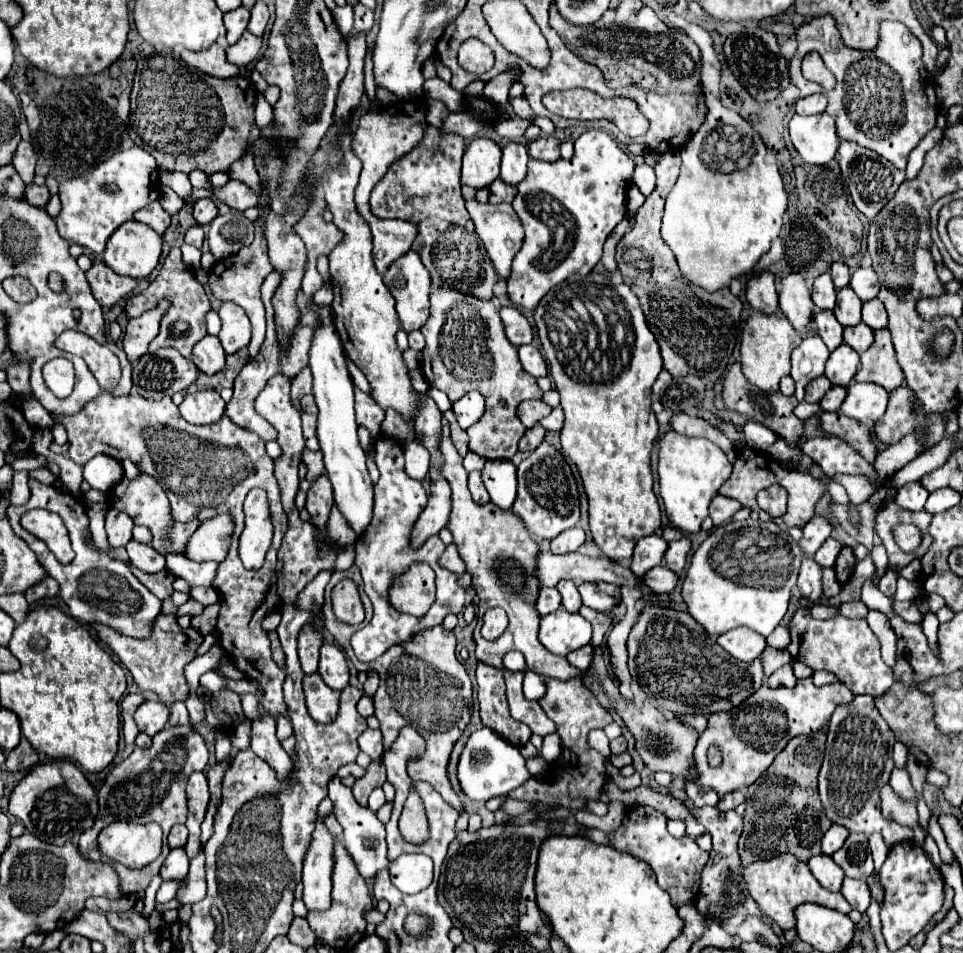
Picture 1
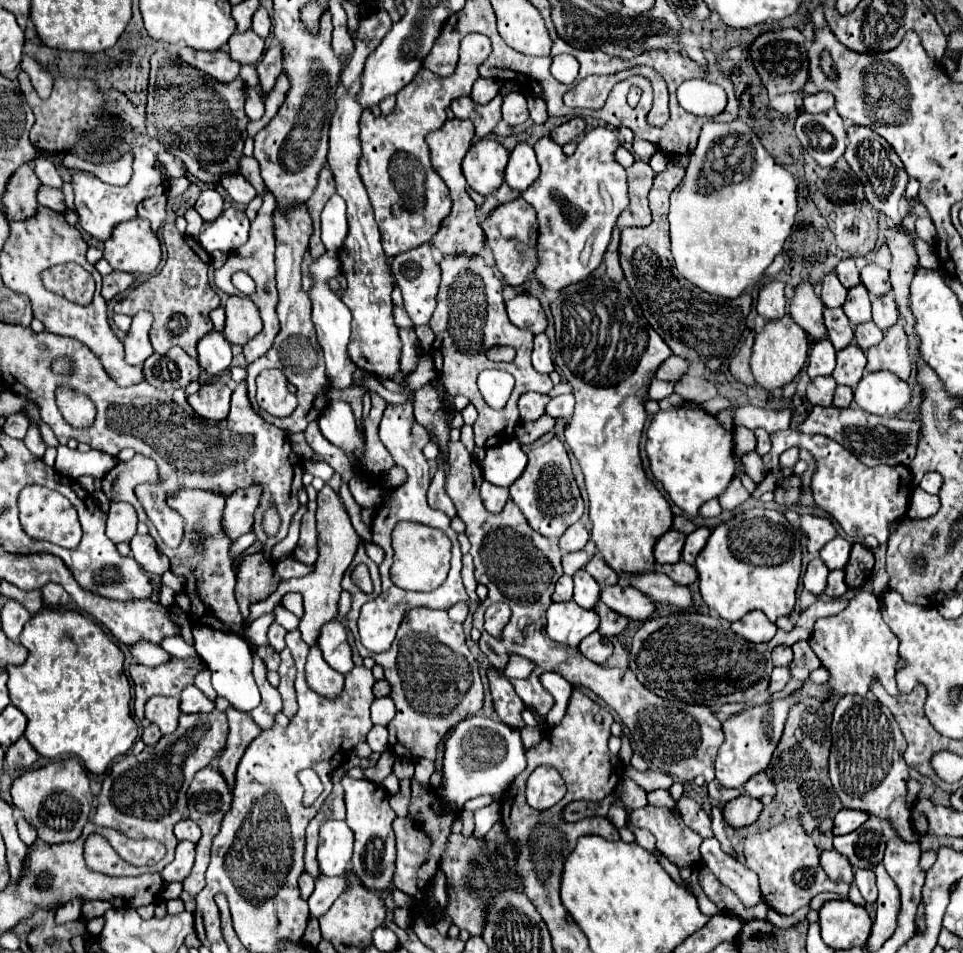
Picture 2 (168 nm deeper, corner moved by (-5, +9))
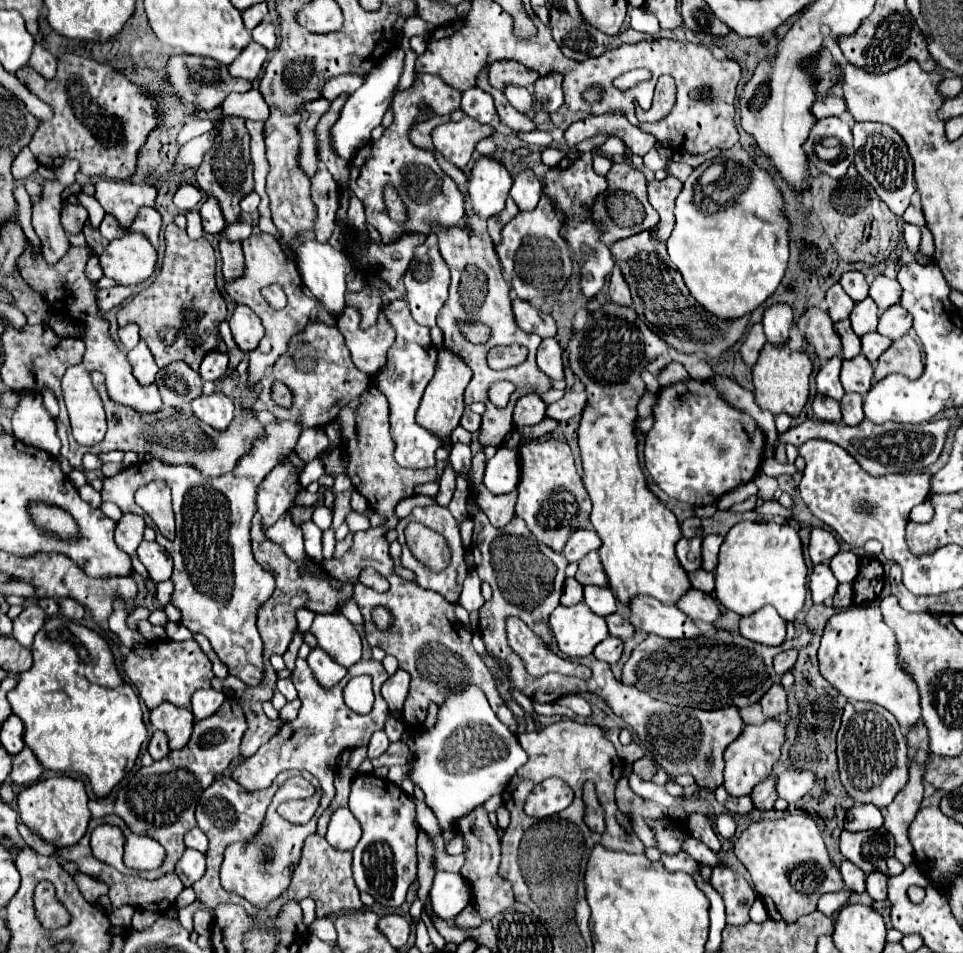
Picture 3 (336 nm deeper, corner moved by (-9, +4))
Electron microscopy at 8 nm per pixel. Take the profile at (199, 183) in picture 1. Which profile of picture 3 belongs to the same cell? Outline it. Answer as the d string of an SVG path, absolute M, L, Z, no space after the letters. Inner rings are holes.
M253 191L253 193L249 193L249 195L245 195L243 199L241 199L241 211L247 211L247 213L255 213L257 211L257 207L259 207L259 195Z

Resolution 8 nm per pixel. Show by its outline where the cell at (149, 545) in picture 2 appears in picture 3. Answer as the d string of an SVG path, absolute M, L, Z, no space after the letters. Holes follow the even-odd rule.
M143 541L137 549L137 555L139 555L139 561L145 565L149 577L159 583L159 581L167 581L171 577L171 571L173 571L173 561L167 557L165 549L159 547L157 543L149 543L149 541Z

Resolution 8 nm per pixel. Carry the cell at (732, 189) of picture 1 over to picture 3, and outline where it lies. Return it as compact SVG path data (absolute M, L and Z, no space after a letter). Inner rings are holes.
M741 145L723 149L719 157L703 161L677 197L675 229L667 241L669 257L681 271L689 293L711 313L723 319L735 319L757 309L781 283L789 261L791 221L783 213L783 195L773 175L761 169L753 155Z

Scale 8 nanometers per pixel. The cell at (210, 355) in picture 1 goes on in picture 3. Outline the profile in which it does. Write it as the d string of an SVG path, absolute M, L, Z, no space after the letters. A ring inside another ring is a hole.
M209 351L203 361L201 361L201 367L199 367L199 375L205 379L205 381L217 381L223 377L223 373L227 371L227 363L229 363L229 355L223 353L223 351Z

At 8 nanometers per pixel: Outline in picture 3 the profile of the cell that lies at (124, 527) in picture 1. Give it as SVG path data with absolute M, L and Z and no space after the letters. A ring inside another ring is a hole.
M125 513L119 521L117 521L117 529L115 529L115 543L121 551L133 555L139 547L139 543L143 541L143 529L145 523L139 515L135 513Z

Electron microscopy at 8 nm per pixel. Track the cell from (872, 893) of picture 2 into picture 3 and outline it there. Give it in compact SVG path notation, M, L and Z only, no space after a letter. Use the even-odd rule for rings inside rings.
M875 871L867 875L867 893L873 901L885 901L887 899L887 875Z

